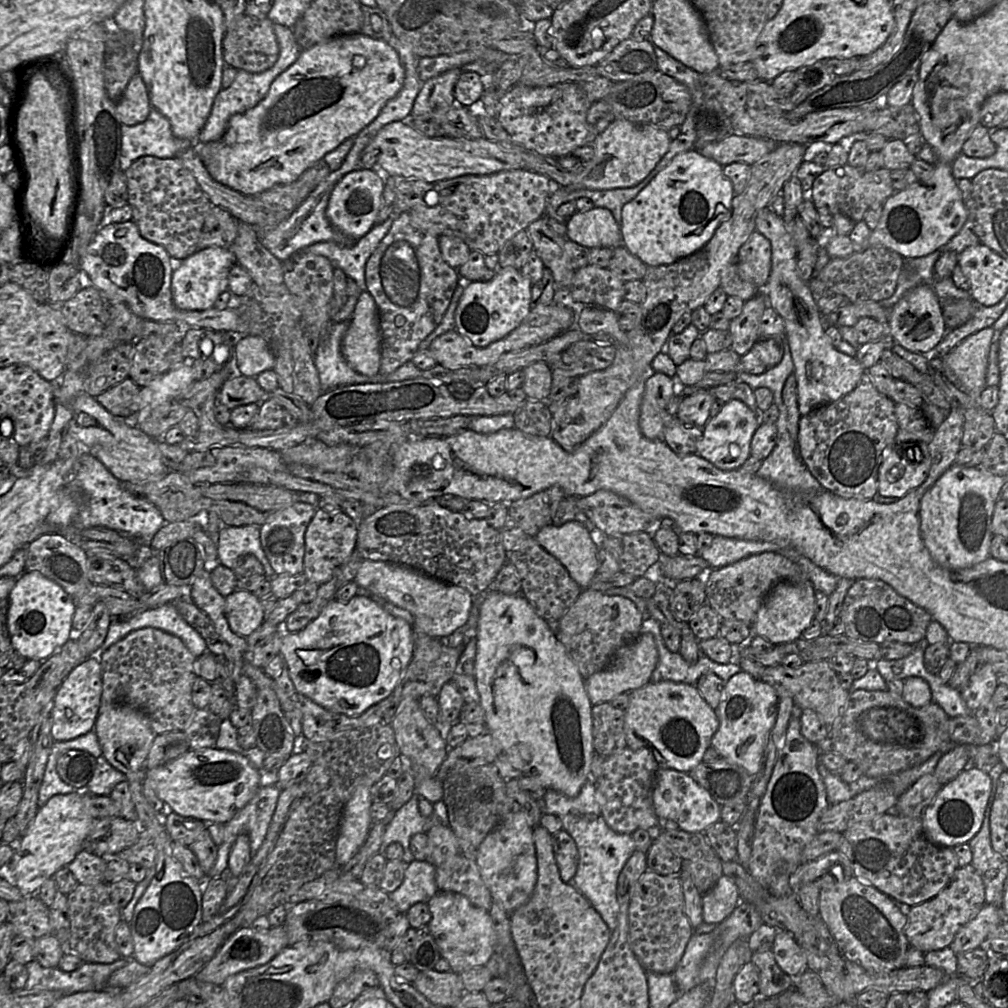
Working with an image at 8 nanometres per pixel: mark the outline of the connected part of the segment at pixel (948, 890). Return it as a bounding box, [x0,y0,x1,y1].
[905,863,985,953]

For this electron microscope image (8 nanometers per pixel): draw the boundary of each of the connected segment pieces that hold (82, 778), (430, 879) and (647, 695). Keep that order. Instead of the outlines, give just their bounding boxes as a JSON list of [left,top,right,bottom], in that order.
[[56,750,96,791],[389,860,439,913],[625,681,719,773]]

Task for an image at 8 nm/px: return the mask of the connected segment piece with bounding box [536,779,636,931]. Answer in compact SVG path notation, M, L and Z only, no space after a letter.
M591 779L582 786L576 797L567 797L554 789L547 789L545 797L536 802L543 814L550 813L558 816L562 821L563 829L574 839L579 861L572 883L613 931L617 926L619 913L618 877L627 860L636 850L632 835L615 832L607 825Z

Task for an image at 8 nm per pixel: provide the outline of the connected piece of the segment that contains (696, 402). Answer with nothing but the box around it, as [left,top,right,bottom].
[676,389,714,427]

